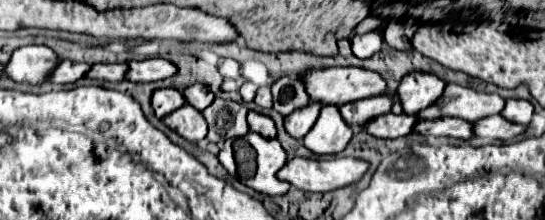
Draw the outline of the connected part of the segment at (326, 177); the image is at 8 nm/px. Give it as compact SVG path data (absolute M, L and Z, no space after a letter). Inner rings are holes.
M293 157L285 163L285 167L279 169L277 177L301 191L325 193L359 181L367 167L369 163L355 157L339 157L327 161Z

